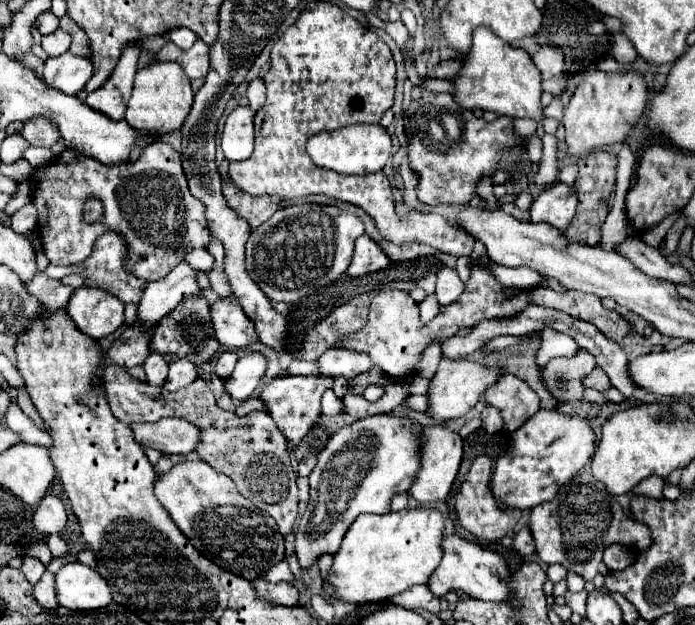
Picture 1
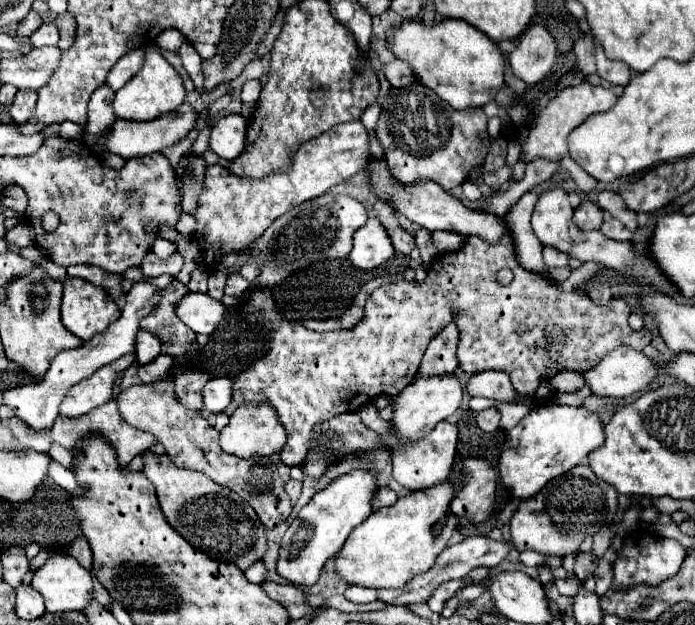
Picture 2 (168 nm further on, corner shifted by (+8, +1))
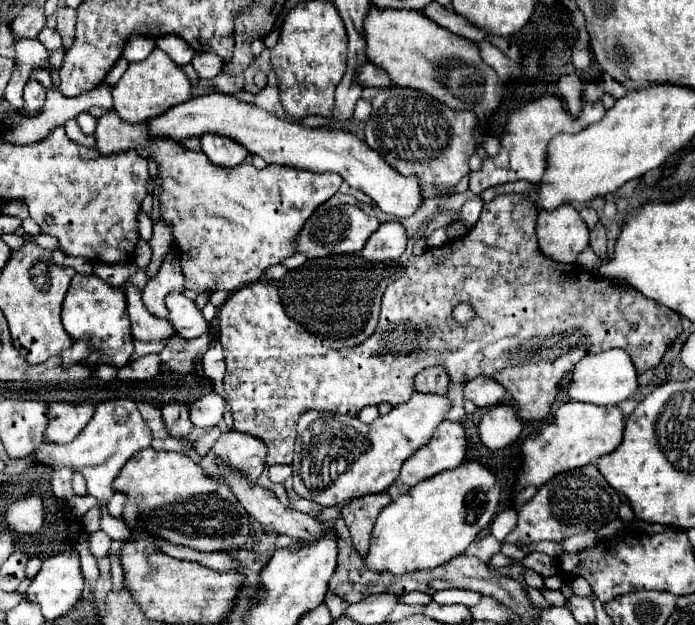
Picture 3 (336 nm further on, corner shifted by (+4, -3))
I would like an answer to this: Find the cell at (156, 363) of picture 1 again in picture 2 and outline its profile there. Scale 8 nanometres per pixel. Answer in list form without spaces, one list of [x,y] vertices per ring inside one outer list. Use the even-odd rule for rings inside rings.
[[[139,329],[137,341],[135,341],[135,353],[137,353],[137,361],[141,365],[149,363],[151,359],[155,359],[161,353],[161,339],[147,329]]]

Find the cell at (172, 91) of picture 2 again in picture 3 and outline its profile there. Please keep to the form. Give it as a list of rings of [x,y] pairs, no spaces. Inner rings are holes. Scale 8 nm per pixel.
[[[153,49],[145,61],[129,63],[125,75],[117,81],[113,91],[113,109],[127,123],[145,123],[163,111],[191,99],[191,85],[185,71],[175,65],[161,49]]]

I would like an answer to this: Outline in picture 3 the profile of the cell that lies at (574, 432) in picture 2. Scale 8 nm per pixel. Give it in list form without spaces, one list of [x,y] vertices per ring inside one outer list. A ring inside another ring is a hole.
[[[567,401],[563,403],[551,417],[551,421],[545,421],[535,433],[531,433],[523,445],[523,475],[521,475],[521,487],[541,487],[547,483],[547,479],[555,477],[557,473],[579,469],[583,465],[589,465],[591,461],[611,453],[619,447],[623,437],[623,415],[617,407],[599,407],[599,405],[587,405],[579,401]]]

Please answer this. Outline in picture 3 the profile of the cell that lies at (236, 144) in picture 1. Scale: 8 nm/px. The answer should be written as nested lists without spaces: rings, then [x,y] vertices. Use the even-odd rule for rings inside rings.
[[[213,133],[201,137],[201,149],[215,165],[221,167],[235,167],[243,163],[243,159],[249,155],[249,151],[241,143]]]

